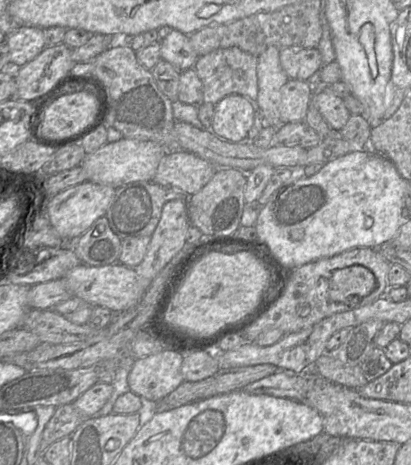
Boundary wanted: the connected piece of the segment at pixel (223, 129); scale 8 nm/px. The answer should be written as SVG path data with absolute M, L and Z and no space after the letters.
M230 94L215 104L211 131L231 142L245 141L254 123L255 102L239 94Z

